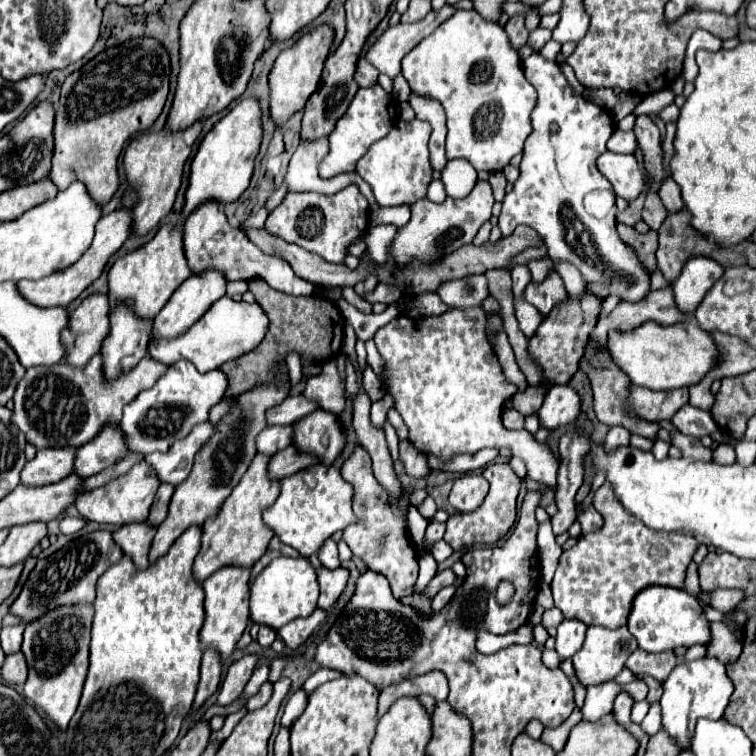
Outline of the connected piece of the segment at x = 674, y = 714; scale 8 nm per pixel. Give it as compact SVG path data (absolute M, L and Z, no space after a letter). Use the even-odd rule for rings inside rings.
M703 657L703 659L683 661L675 665L671 675L663 683L663 697L661 697L663 729L673 739L677 739L681 749L687 749L693 737L693 727L697 717L721 719L731 693L733 693L733 683L727 675L725 663L721 663L717 657Z

